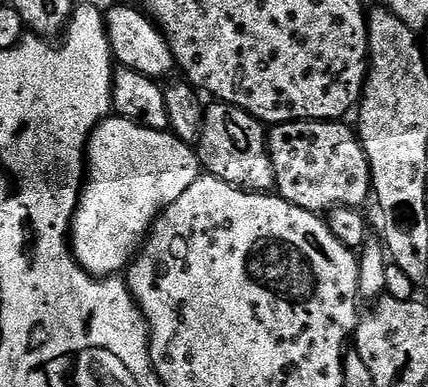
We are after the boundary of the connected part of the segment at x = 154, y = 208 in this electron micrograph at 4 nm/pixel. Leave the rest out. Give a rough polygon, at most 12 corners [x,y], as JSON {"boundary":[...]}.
{"boundary":[[114,114],[87,140],[69,237],[122,273],[200,175],[174,132]]}

